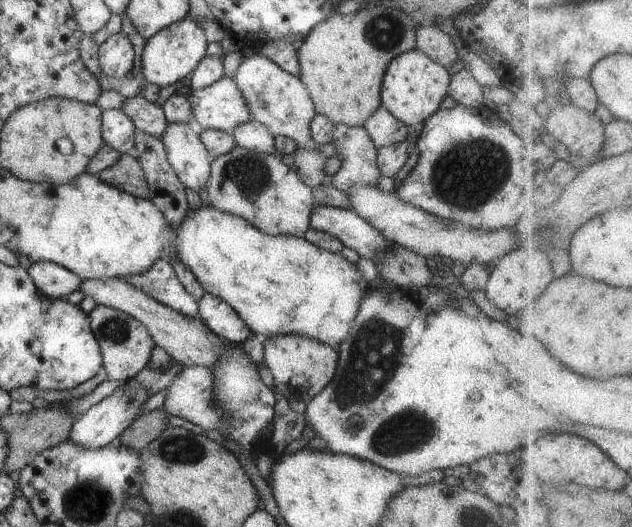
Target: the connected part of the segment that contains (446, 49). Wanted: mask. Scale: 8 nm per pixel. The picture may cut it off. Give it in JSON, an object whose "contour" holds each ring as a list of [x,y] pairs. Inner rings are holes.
{"contour":[[[417,26],[416,49],[445,68],[451,68],[459,60],[452,38],[438,26]]]}

